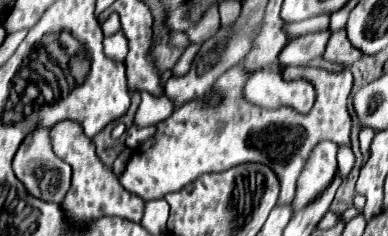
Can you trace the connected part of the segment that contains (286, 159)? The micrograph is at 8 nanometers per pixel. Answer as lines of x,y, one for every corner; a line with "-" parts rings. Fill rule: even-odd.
234,66
222,74
204,96
176,108
168,120
156,126
156,136
142,142
130,154
120,174
120,184
142,200
156,200
184,188
202,174
224,172
242,162
262,162
270,166
282,182
278,204
290,204
294,200
296,180
318,142
334,140
336,144
350,146
352,122
346,104
352,90
352,74
350,70
328,72
322,68
288,66
284,70
286,80
306,78
316,88
316,102
308,114
298,114
284,106
268,110
252,104
244,94
244,84
250,75
242,67
-
210,92
220,94
220,102
210,104

